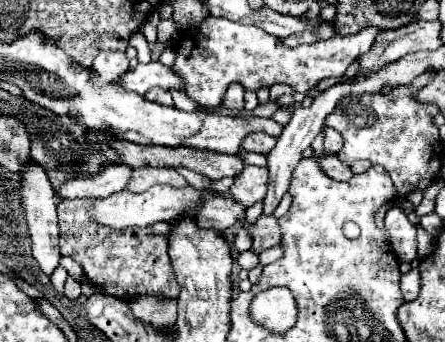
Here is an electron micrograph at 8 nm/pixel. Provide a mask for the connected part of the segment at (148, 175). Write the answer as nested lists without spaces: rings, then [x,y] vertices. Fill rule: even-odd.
[[[143,166],[133,170],[133,176],[129,180],[129,190],[131,192],[145,192],[149,190],[153,184],[169,184],[175,188],[185,188],[189,186],[187,180],[173,168],[151,168],[151,166]]]

